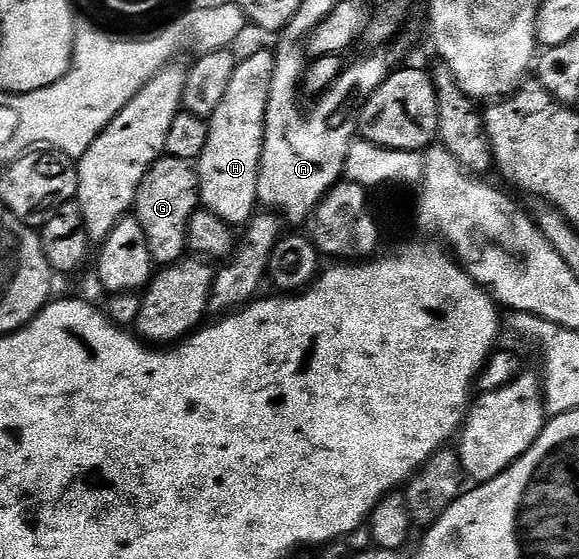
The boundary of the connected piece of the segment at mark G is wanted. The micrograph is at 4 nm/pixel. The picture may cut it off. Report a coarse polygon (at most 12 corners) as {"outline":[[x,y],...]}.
{"outline":[[162,155],[132,214],[154,264],[186,258],[194,164]]}

